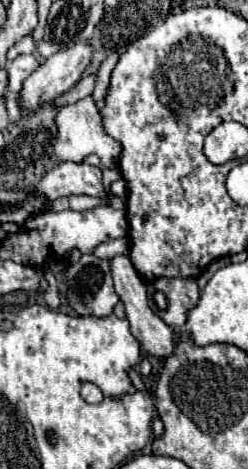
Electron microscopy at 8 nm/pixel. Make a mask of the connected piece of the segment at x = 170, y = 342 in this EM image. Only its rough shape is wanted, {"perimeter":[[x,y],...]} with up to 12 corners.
{"perimeter":[[129,256],[111,258],[131,334],[155,358],[175,350],[175,330],[151,308]]}

